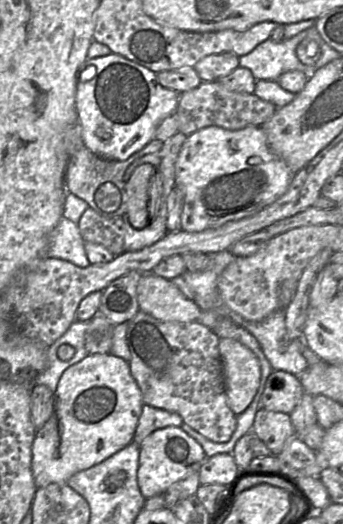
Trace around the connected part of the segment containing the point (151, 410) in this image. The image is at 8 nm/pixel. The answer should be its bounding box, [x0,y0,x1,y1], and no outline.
[133,404,183,446]

